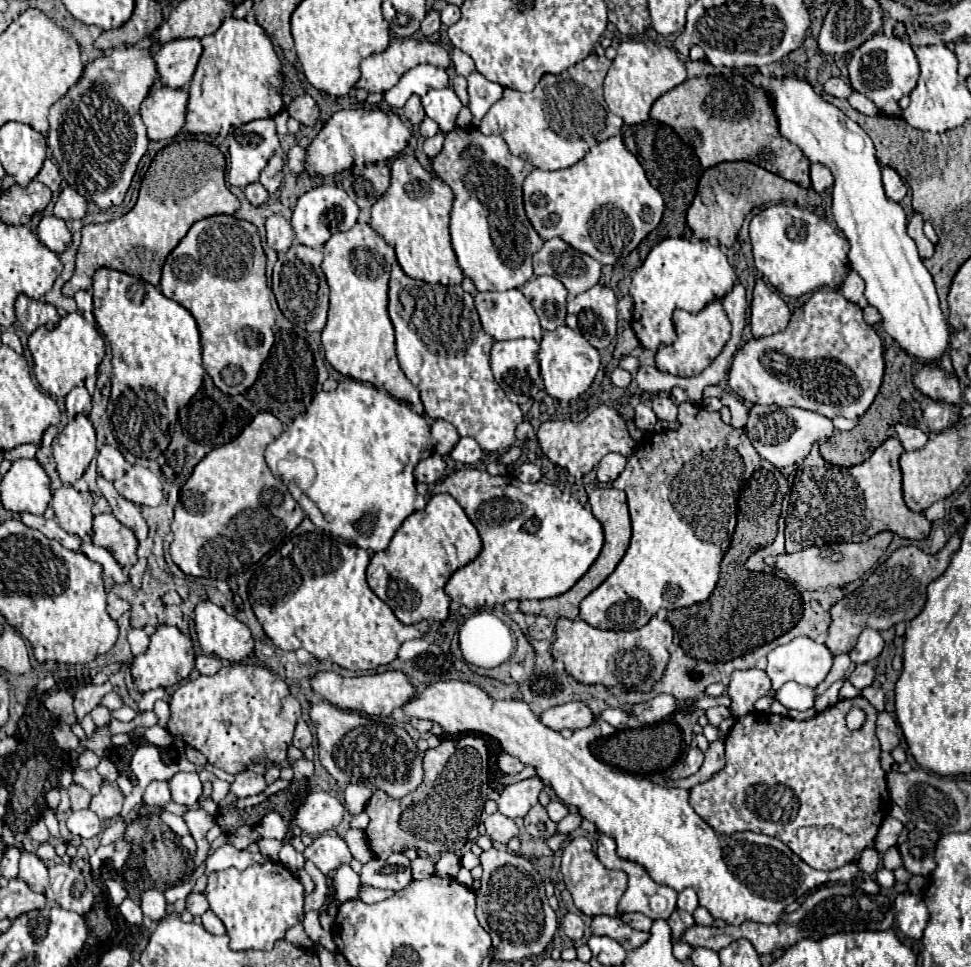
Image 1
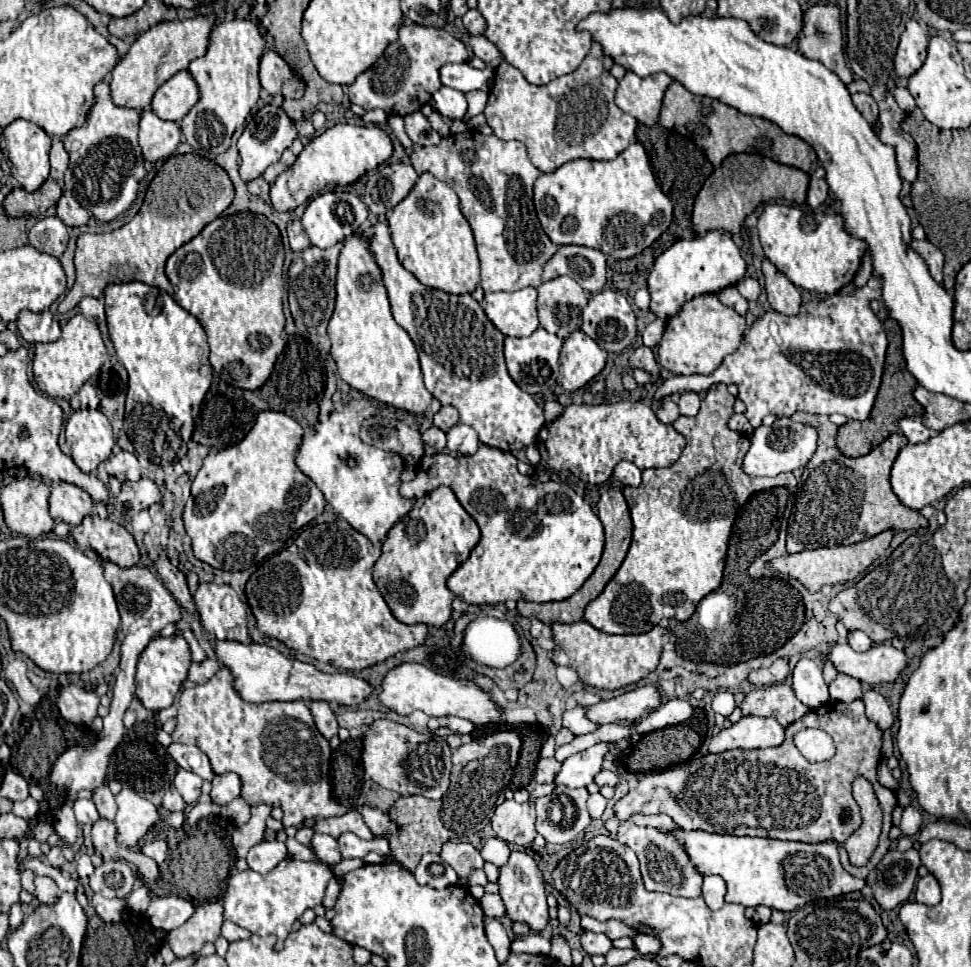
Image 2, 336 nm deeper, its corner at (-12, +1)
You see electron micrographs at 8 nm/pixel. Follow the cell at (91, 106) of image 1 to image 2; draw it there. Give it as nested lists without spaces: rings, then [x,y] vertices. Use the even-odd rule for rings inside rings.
[[[99,82],[95,86],[95,104],[81,128],[73,128],[63,144],[69,154],[69,168],[65,172],[65,190],[89,212],[103,222],[117,218],[125,212],[139,188],[139,180],[145,176],[141,148],[137,142],[139,112],[131,108],[119,108],[111,102],[109,84]]]

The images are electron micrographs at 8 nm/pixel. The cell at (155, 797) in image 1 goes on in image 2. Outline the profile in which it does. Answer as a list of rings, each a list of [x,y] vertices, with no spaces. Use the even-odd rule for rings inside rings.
[[[169,788],[163,796],[163,808],[169,812],[177,812],[177,810],[185,810],[185,802],[181,798],[181,794],[175,788]]]

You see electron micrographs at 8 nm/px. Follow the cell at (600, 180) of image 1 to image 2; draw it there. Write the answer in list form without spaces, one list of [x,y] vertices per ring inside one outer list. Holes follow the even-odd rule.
[[[633,142],[615,160],[571,160],[535,180],[535,210],[553,244],[581,244],[613,258],[633,258],[671,224],[673,204],[655,182],[645,148]]]

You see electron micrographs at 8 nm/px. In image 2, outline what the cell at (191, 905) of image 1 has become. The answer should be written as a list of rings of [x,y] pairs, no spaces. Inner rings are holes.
[[[179,896],[151,898],[149,908],[147,908],[147,918],[155,928],[171,932],[177,926],[181,926],[187,918],[191,918],[193,912],[195,912],[195,904]]]

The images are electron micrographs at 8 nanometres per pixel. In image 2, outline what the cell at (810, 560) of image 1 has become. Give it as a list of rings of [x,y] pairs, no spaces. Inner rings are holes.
[[[885,530],[877,536],[871,536],[863,542],[851,544],[851,546],[833,546],[833,548],[817,548],[817,550],[803,550],[797,554],[787,554],[783,558],[775,558],[771,562],[771,566],[775,570],[799,580],[809,592],[817,592],[825,584],[831,584],[831,586],[845,584],[845,582],[855,580],[859,574],[865,574],[869,570],[869,566],[889,548],[893,534],[895,534],[893,530]]]

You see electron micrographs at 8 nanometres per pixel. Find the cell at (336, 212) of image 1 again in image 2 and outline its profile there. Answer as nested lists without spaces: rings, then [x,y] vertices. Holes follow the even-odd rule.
[[[325,192],[313,198],[303,214],[303,228],[309,234],[309,240],[313,246],[319,248],[329,248],[335,246],[337,242],[345,240],[347,236],[359,232],[361,224],[367,220],[367,206],[363,204],[361,198],[349,192]]]

